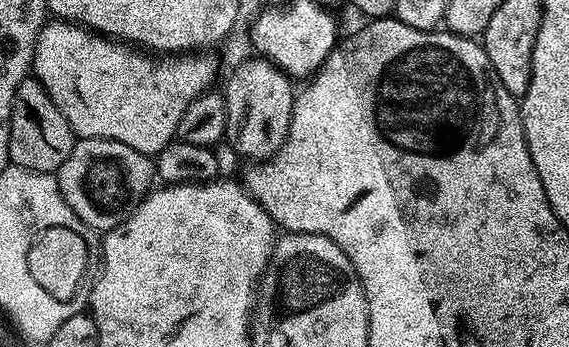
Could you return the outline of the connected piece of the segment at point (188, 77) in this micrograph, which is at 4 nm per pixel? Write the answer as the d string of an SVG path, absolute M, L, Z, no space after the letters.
M50 21L42 28L34 50L33 78L39 79L52 101L64 113L75 136L84 139L115 139L140 153L154 157L175 142L184 109L215 86L218 63L210 53L166 53L155 57L117 39L99 35L77 23Z

